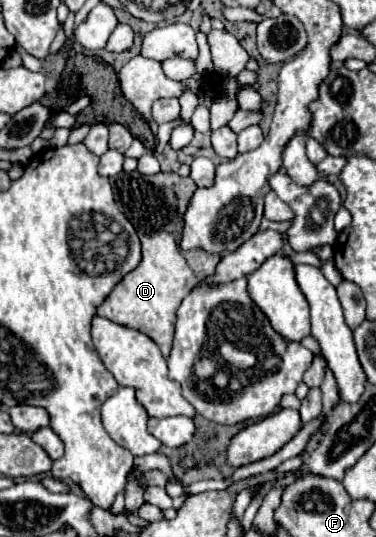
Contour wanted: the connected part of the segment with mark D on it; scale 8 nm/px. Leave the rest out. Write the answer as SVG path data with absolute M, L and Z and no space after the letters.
M122 172L122 174L114 176L112 188L114 188L114 200L116 200L120 212L126 218L130 218L134 228L138 230L138 238L142 242L142 262L136 270L132 270L128 276L124 276L124 280L114 288L114 292L108 296L108 300L104 300L104 304L98 308L98 316L144 332L148 338L152 338L160 346L162 354L168 356L175 333L176 310L180 308L184 296L188 296L188 292L192 292L202 281L196 278L196 274L192 272L192 268L188 266L188 262L184 258L184 252L188 251L180 250L184 210L188 208L188 204L192 200L196 184L192 178L182 178L180 174L174 174L174 172L168 172L168 174L158 172L154 176L144 176L138 172L130 172L130 174Z

